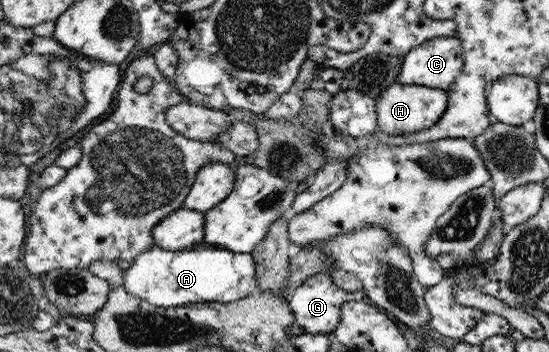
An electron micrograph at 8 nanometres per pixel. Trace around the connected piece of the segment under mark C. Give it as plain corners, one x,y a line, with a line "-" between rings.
458,36
435,37
404,55
397,77
401,84
425,85
447,90
463,71
463,41

